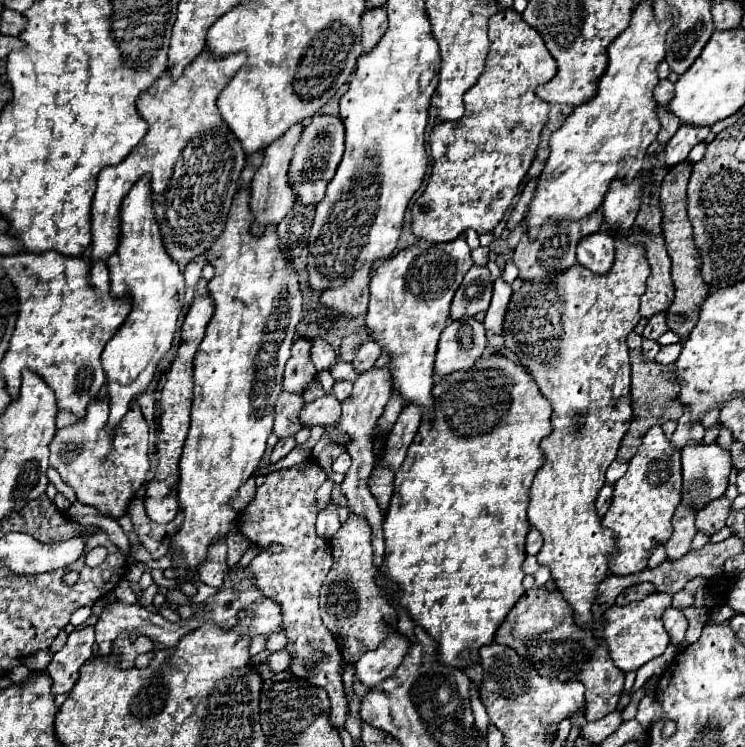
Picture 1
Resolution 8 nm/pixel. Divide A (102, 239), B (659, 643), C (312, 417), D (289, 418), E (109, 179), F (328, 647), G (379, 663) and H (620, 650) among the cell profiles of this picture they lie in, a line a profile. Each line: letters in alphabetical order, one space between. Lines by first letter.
A E
B H
C
D
F
G

